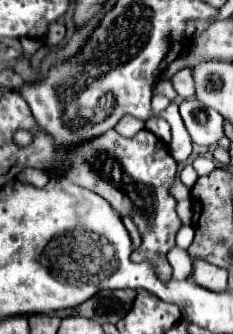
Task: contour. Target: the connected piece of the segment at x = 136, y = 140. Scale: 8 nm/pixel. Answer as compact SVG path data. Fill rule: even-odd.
M109 130L91 142L75 146L75 152L67 160L73 162L73 168L67 172L69 180L103 196L121 216L133 218L143 242L131 254L131 260L151 262L157 278L167 282L171 278L167 252L175 246L181 220L175 212L177 202L169 192L177 174L177 162L169 154L165 142L149 130L141 130L133 138L123 138L115 130Z

